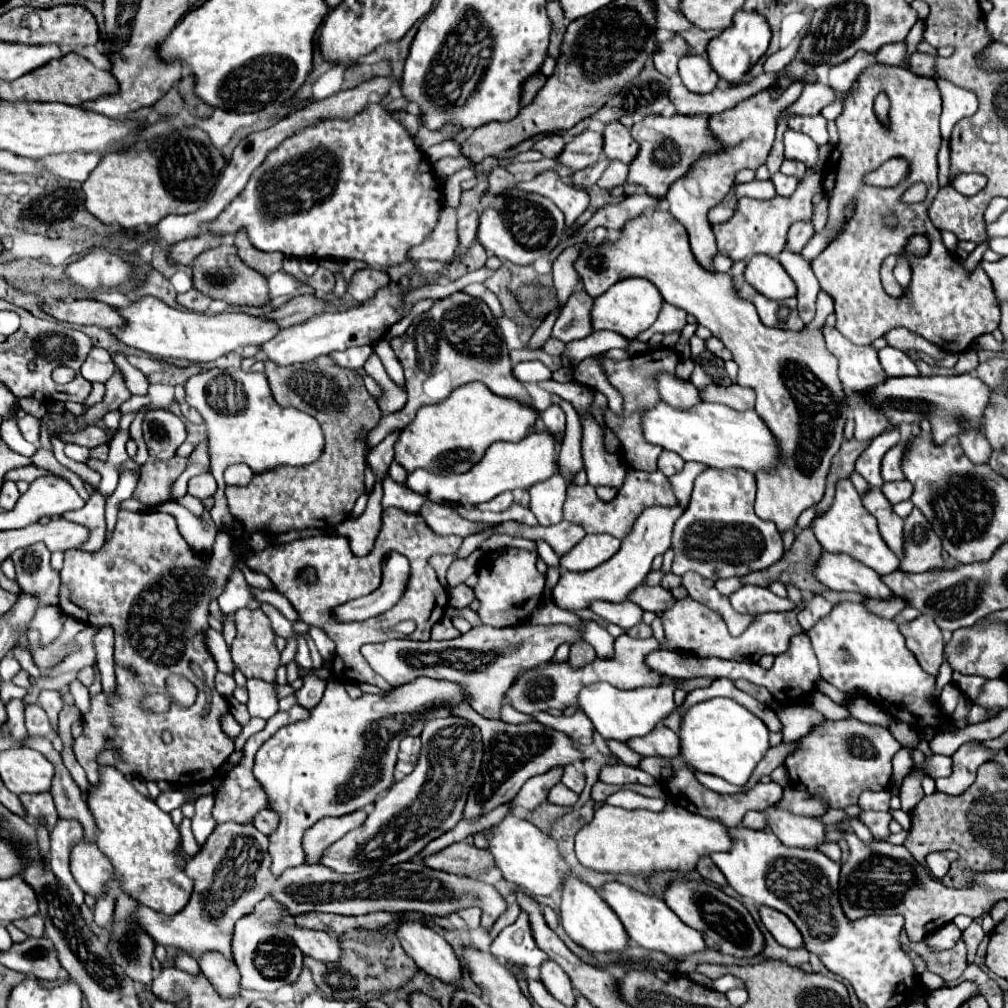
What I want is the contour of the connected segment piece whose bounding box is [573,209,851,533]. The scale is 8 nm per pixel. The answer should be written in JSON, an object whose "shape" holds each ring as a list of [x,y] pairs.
{"shape":[[[655,209],[651,217],[641,213],[635,219],[629,219],[615,243],[583,245],[573,267],[579,273],[587,295],[593,299],[621,279],[645,277],[659,289],[667,303],[685,309],[699,325],[713,331],[713,335],[725,343],[733,353],[733,361],[739,365],[737,383],[755,391],[755,411],[777,437],[781,455],[785,457],[773,473],[755,475],[755,513],[761,519],[773,521],[781,533],[793,529],[797,517],[823,499],[831,457],[839,451],[843,427],[851,411],[837,375],[837,359],[829,355],[823,341],[817,341],[823,339],[823,321],[833,313],[833,299],[829,293],[819,293],[817,315],[803,331],[793,333],[765,327],[759,321],[753,303],[739,299],[733,291],[731,275],[709,273],[693,259],[685,227],[665,209]]]}

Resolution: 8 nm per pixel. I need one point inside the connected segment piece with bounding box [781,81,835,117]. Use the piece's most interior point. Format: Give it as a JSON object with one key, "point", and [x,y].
{"point":[815,96]}

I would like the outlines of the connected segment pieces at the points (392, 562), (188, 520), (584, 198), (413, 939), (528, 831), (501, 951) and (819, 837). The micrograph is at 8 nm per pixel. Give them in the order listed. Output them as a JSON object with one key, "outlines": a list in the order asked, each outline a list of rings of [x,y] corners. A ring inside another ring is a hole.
{"outlines":[[[[389,553],[383,563],[383,581],[381,585],[365,597],[343,603],[335,609],[339,621],[365,621],[377,617],[391,609],[405,591],[409,577],[409,561],[401,553]]],[[[173,501],[161,503],[161,507],[157,507],[157,509],[175,517],[181,537],[187,541],[187,545],[195,553],[201,553],[205,557],[205,553],[211,551],[211,533],[215,533],[217,525],[213,523],[209,511],[205,511],[205,515],[201,519],[197,519],[191,511],[187,511],[185,507],[181,507],[179,503],[173,503]]],[[[543,171],[537,177],[533,177],[531,181],[519,183],[517,187],[523,191],[531,191],[531,193],[549,197],[563,211],[567,227],[573,227],[577,217],[589,205],[589,193],[571,183],[565,183],[555,171]]],[[[403,919],[399,923],[397,937],[405,953],[427,975],[433,975],[445,983],[457,983],[461,979],[459,957],[453,953],[451,945],[425,923]]],[[[509,813],[499,825],[485,831],[485,835],[489,837],[489,851],[495,857],[495,865],[503,873],[503,879],[517,883],[533,895],[553,895],[561,889],[565,875],[571,873],[559,857],[557,843],[541,833],[533,823],[519,819],[513,813]]],[[[521,911],[519,919],[513,925],[505,927],[495,937],[491,945],[491,953],[499,959],[515,961],[529,969],[539,969],[539,965],[549,959],[547,953],[543,953],[535,943],[529,925],[529,915],[525,911]]],[[[767,807],[763,813],[767,815],[769,829],[789,847],[817,849],[825,841],[825,825],[813,817],[791,815],[781,807]]]]}

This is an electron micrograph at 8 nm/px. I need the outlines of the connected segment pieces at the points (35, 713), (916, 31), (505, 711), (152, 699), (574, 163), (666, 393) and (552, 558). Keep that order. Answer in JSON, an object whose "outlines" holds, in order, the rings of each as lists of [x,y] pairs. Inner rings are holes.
{"outlines":[[[[25,705],[25,727],[29,735],[39,735],[39,737],[53,735],[49,719],[39,705]]],[[[919,19],[908,33],[906,37],[907,53],[905,55],[905,59],[907,59],[914,52],[916,52],[916,47],[918,43],[922,41],[923,29],[924,29],[924,20]]],[[[503,703],[501,705],[501,717],[499,719],[503,719],[505,723],[527,723],[527,721],[531,721],[529,715],[523,715],[519,711],[509,709],[509,703]]],[[[147,695],[143,703],[153,713],[165,713],[169,709],[169,705],[167,705],[167,701],[165,701],[163,695]]],[[[583,131],[581,135],[577,135],[573,141],[565,145],[557,161],[571,167],[573,171],[579,171],[589,165],[595,165],[601,153],[603,153],[603,133]]],[[[665,371],[657,373],[655,385],[657,385],[661,399],[667,401],[669,405],[689,409],[689,405],[697,405],[701,401],[697,387],[693,387],[689,381],[673,377],[671,373],[665,373]]],[[[535,541],[535,547],[537,547],[539,557],[547,563],[547,567],[555,567],[555,565],[559,565],[559,557],[557,557],[557,553],[551,549],[549,543],[545,543],[545,541]]]]}

